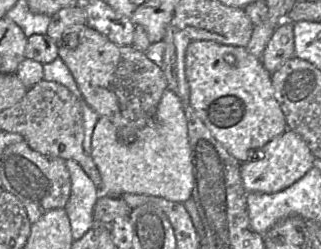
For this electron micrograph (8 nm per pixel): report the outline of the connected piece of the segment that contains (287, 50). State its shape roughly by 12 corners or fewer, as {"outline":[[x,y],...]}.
{"outline":[[282,20],[260,60],[272,73],[294,57],[293,23]]}

